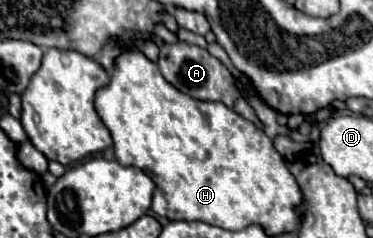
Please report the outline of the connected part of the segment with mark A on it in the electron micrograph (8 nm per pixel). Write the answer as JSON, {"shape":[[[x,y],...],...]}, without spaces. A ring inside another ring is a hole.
{"shape":[[[161,43],[161,55],[157,61],[165,81],[169,81],[177,91],[193,97],[193,99],[201,99],[201,101],[219,101],[225,103],[229,109],[233,109],[235,101],[241,97],[235,79],[231,75],[231,71],[217,59],[213,57],[207,49],[201,49],[197,45],[189,45],[189,43]]]}

